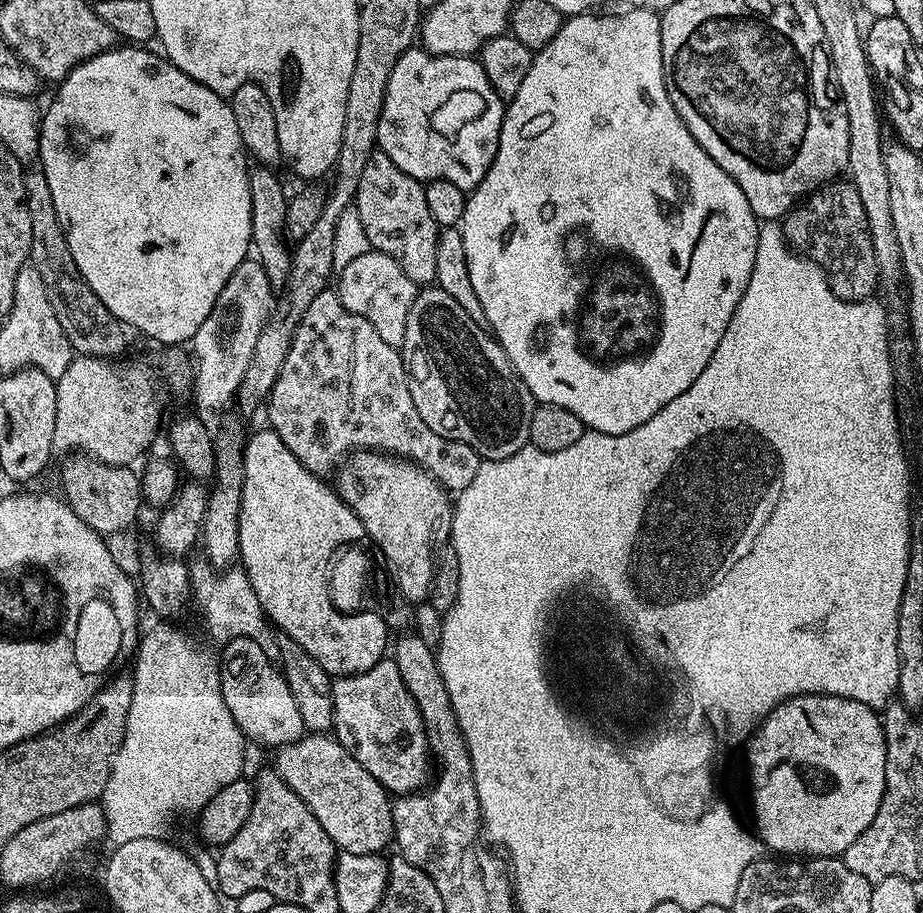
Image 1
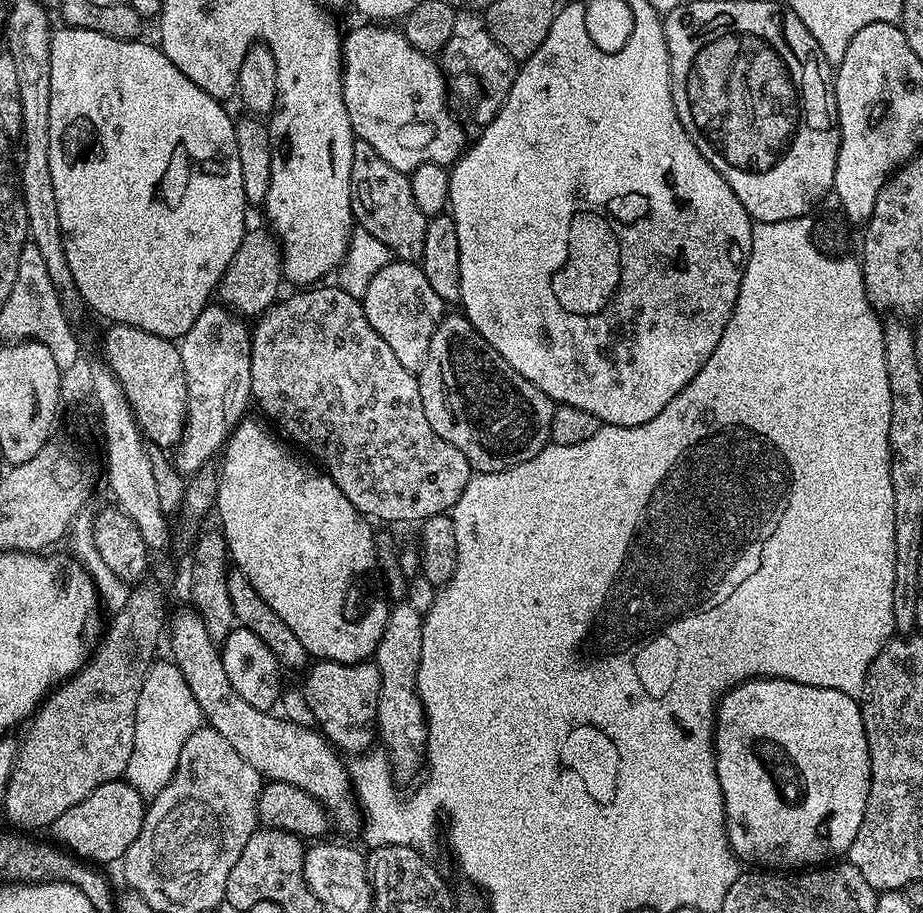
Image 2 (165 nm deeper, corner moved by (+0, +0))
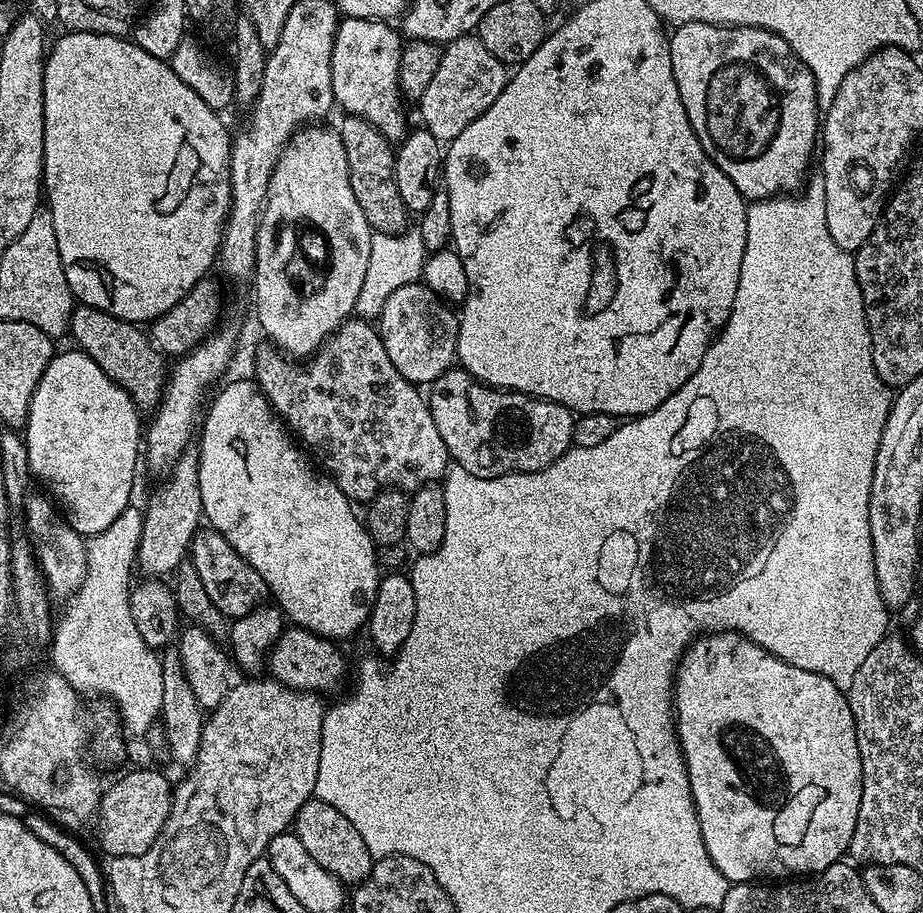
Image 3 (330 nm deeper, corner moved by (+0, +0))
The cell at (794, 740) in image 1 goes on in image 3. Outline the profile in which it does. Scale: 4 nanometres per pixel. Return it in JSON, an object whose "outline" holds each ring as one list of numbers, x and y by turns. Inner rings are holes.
{"outline":[[710,632,693,640,689,648,684,651,683,660,676,665,676,679,672,690,672,702,676,722,676,737,680,740,680,749,684,755,686,770,690,778,692,801,698,814,698,826,702,830,702,842,706,842,706,854,710,854,714,866,718,866,718,870,722,870,722,874,728,881,732,884,746,884,759,881,761,878,780,878,783,877,780,875,783,874,784,868,786,871,792,872,788,874,815,874,826,870,831,864,837,863,843,857,840,855,843,852,847,853,851,849,854,826,858,822,858,806,862,802,862,758,858,754,856,723,854,722,854,714,850,714,850,706,848,705,848,697,845,689,838,687,834,682,830,682,830,678,826,678,822,674,814,674,810,670,802,670,790,662,782,662,777,656,771,656,762,646,758,646,754,641,746,638,740,632]]}

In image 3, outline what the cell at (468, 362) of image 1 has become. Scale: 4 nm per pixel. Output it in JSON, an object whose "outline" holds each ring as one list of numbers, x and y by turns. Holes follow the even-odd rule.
{"outline":[[453,366,442,373,427,389,426,399,430,414,434,418,434,426,438,426,442,442,446,442,451,463,462,466,462,470,478,478,498,478,510,476,514,472,537,472,562,458,562,454,566,454,573,447,574,413,571,408,556,404,552,400,541,400,539,396,527,396,524,392,489,388,459,366]]}

